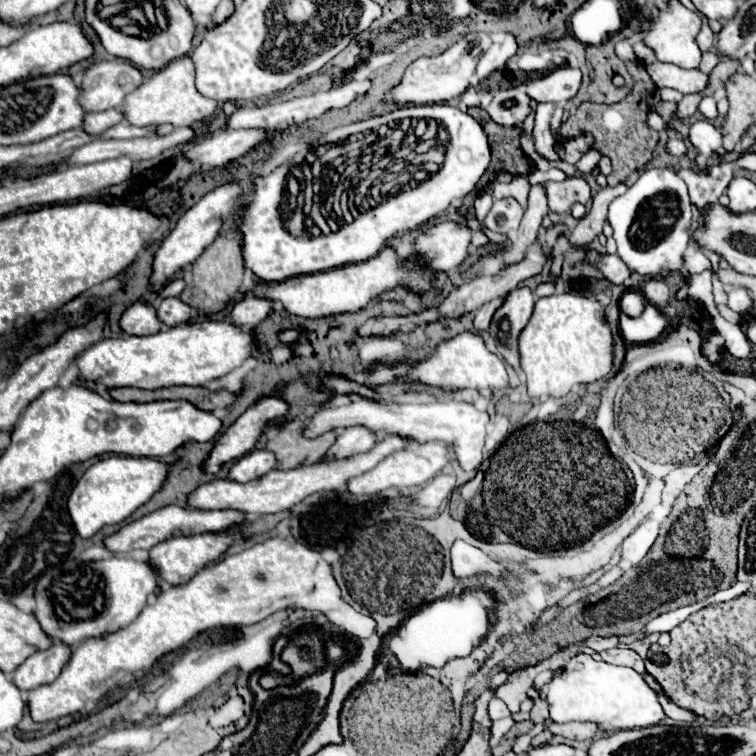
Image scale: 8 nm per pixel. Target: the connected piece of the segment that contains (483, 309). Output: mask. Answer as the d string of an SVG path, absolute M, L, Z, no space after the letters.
M496 298L496 300L486 302L484 306L480 306L480 308L476 310L476 314L474 314L474 330L476 330L476 332L482 332L482 330L486 330L486 328L490 326L492 314L496 312L498 306L502 306L502 300L504 300L504 298Z

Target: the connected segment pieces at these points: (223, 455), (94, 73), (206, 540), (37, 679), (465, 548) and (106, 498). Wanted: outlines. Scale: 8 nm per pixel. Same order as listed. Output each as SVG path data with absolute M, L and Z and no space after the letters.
M260 398L252 408L248 408L228 430L224 436L216 438L216 446L210 454L210 458L204 462L204 470L210 474L216 474L220 466L228 460L240 458L246 452L250 452L266 422L280 418L288 412L288 404L280 398Z
M114 58L92 64L80 84L80 106L84 112L120 108L126 94L142 82L142 72L126 60Z
M194 534L194 536L170 538L150 548L148 564L152 566L152 570L156 570L156 574L162 580L166 580L172 586L180 586L188 582L208 562L214 562L220 554L224 554L230 544L232 544L232 538L228 534Z
M54 642L48 650L40 650L32 656L28 656L14 672L12 672L12 682L22 690L32 690L40 684L52 682L60 670L66 666L70 658L70 646L62 642Z
M458 540L452 546L452 570L454 576L466 578L466 576L476 576L478 572L488 572L494 578L500 578L506 574L506 568L498 562L494 562L490 556L486 556L482 550Z
M114 454L94 462L68 496L68 514L76 526L76 532L82 538L92 538L100 528L120 524L134 510L144 506L166 484L166 478L168 466L154 458Z

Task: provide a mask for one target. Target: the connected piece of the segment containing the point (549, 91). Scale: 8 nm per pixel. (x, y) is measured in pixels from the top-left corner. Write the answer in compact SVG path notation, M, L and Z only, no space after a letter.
M556 68L544 78L528 82L528 96L536 102L566 102L576 96L582 82L578 68Z

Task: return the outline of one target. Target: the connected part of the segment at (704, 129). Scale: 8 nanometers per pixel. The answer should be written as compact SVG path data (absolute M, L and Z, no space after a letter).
M700 120L694 122L690 126L690 142L696 148L696 156L694 162L698 166L700 172L708 172L708 162L712 160L712 156L718 152L718 148L722 146L722 134L720 128L714 126L708 120Z

